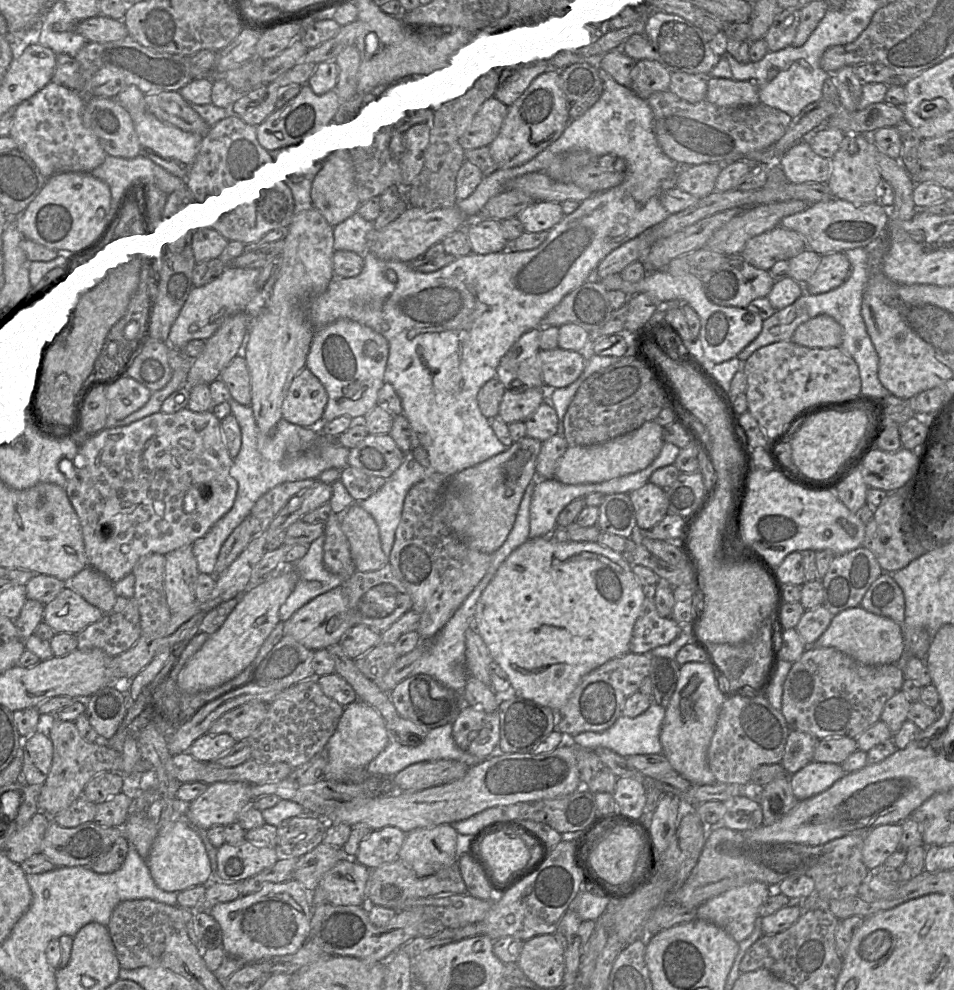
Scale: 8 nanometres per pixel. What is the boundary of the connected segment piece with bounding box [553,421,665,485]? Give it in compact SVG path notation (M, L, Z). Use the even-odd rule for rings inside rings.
M648 421L634 431L602 444L588 447L569 446L559 461L553 479L566 485L595 484L644 470L661 452L665 443L663 429L655 421Z

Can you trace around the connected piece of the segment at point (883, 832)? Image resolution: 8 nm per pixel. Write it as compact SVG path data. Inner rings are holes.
M883 824L864 834L863 861L870 871L876 871L883 866L891 854L899 849L902 827L901 824Z

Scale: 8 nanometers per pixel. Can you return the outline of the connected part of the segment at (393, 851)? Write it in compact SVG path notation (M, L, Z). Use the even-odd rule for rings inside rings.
M386 826L372 830L359 844L354 860L367 868L399 859L406 833L397 827Z

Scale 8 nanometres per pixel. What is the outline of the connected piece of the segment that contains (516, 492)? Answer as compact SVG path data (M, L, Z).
M526 436L505 452L448 477L442 517L470 548L492 554L505 542L527 486L537 481L536 460L541 446L542 442Z

